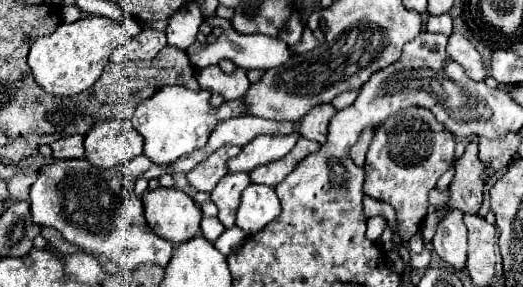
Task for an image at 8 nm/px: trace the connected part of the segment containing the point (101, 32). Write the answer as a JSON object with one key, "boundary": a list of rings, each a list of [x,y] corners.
{"boundary":[[[83,16],[71,24],[59,24],[49,36],[37,38],[29,50],[27,64],[35,82],[49,94],[73,96],[95,84],[111,52],[127,40],[123,26],[105,16]]]}

